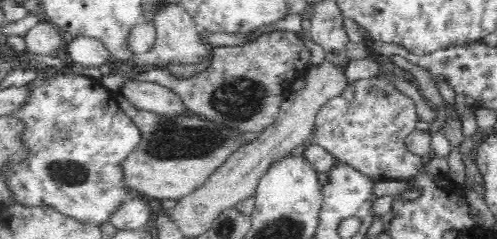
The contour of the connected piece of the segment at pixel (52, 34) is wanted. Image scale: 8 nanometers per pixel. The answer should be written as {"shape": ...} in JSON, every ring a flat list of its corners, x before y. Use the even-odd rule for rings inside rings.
{"shape":[[39,22,23,37,27,51,41,56,57,56,63,38,61,31,51,23]]}

